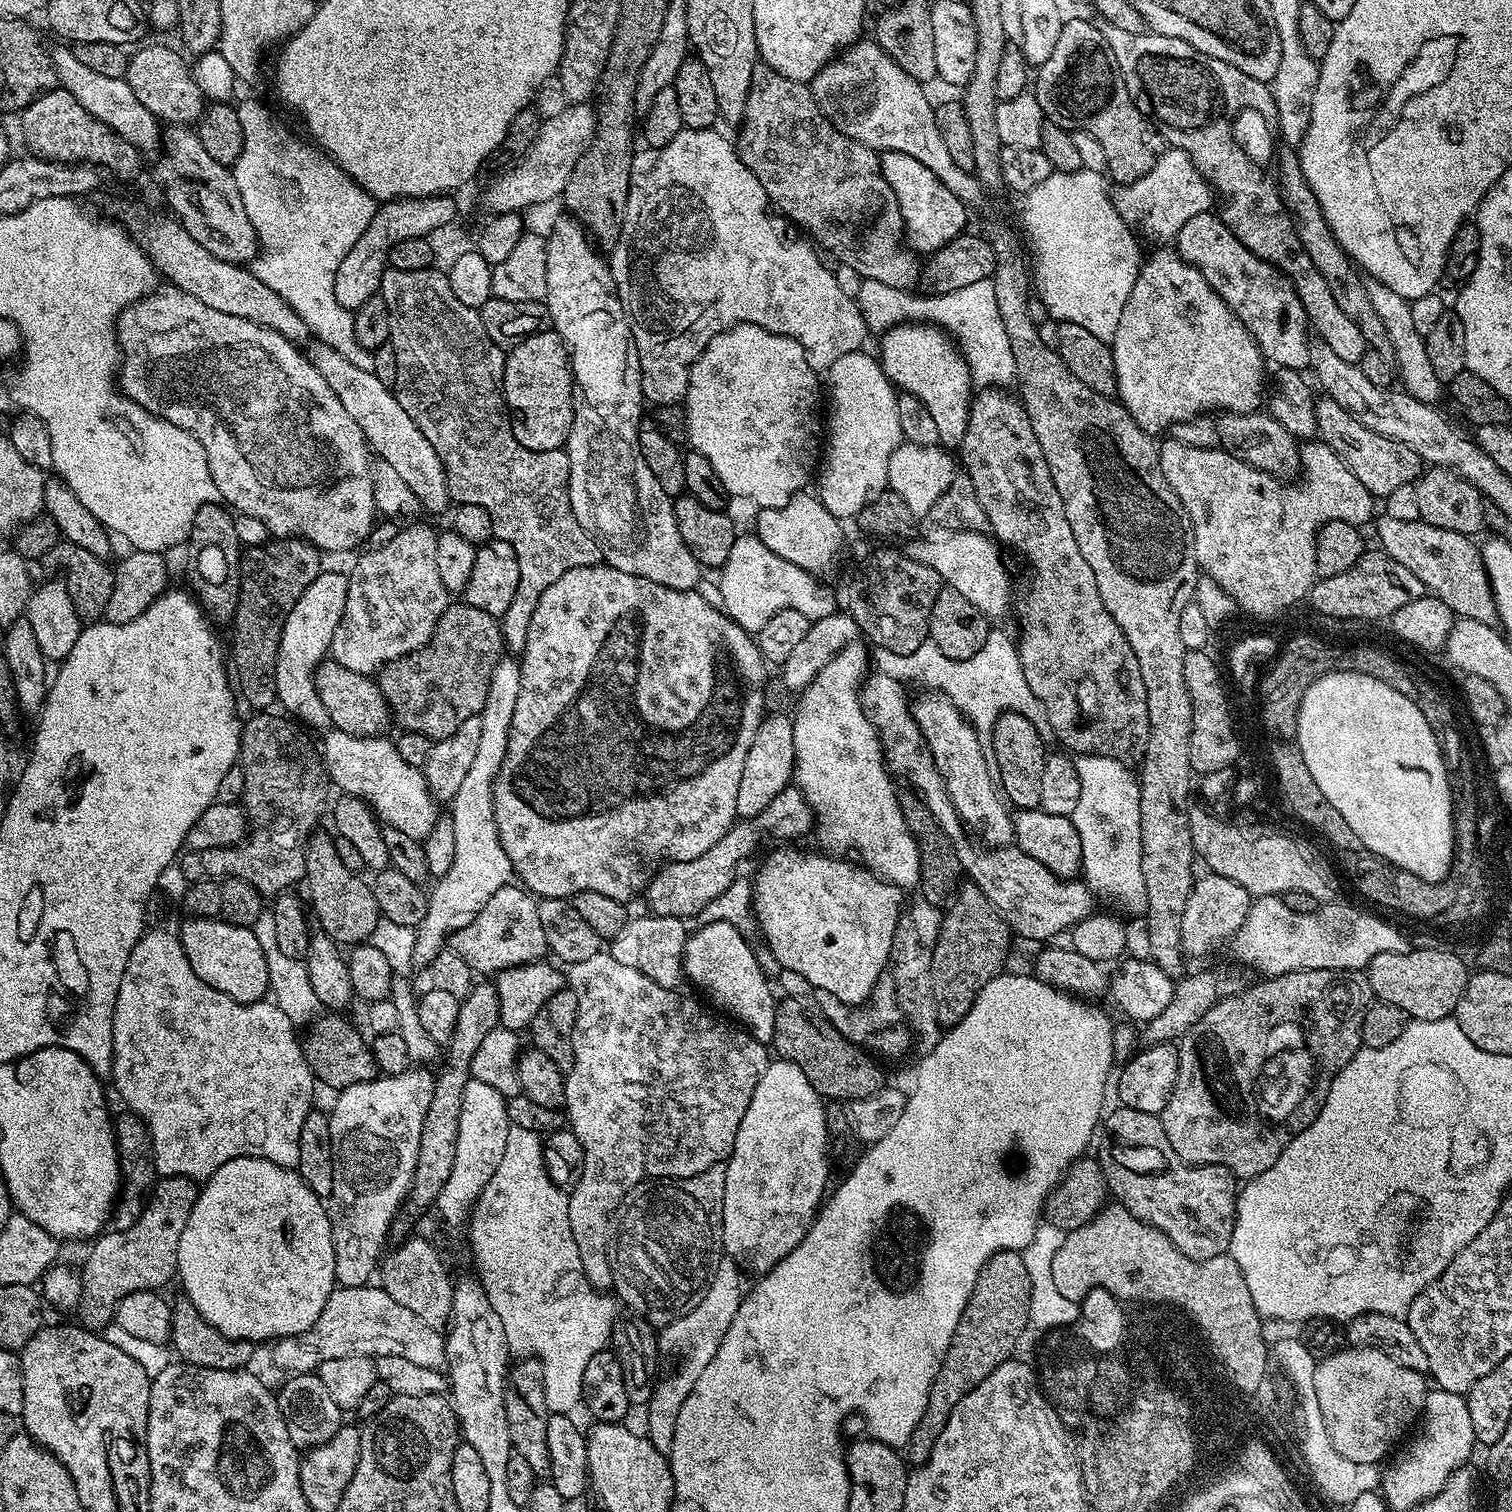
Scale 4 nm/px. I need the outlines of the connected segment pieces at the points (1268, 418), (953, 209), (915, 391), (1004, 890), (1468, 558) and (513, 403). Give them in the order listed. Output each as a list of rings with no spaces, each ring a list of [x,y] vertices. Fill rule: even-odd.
[[[1257,410],[1255,412],[1224,412],[1215,417],[1219,447],[1228,452],[1234,458],[1262,470],[1266,474],[1277,478],[1292,478],[1301,471],[1300,448],[1297,437],[1282,426],[1267,411]]]
[[[897,152],[883,153],[880,169],[890,182],[894,194],[898,198],[898,206],[904,219],[904,235],[907,247],[913,248],[915,244],[937,244],[939,248],[946,246],[954,238],[958,238],[965,231],[968,224],[969,209],[922,162],[910,158],[910,154]]]
[[[905,323],[879,337],[878,359],[886,378],[901,393],[918,398],[938,426],[940,444],[955,449],[968,425],[968,409],[974,396],[971,372],[953,339],[940,328],[921,323]]]
[[[958,834],[952,836],[952,845],[967,879],[976,883],[984,896],[990,898],[1017,937],[1048,942],[1051,936],[1067,933],[1079,920],[1093,915],[1094,893],[1083,879],[1056,876],[1046,865],[1038,862],[1038,858],[1030,858],[1030,854],[1015,846],[995,850],[975,848]]]
[[[1381,515],[1375,521],[1375,528],[1384,555],[1406,566],[1406,570],[1410,570],[1431,595],[1446,602],[1446,606],[1450,606],[1457,617],[1477,620],[1483,624],[1497,623],[1492,584],[1488,581],[1484,564],[1480,560],[1480,548],[1472,545],[1475,544],[1473,537],[1430,526],[1422,519],[1402,522],[1399,518],[1386,515]]]
[[[555,330],[528,336],[505,355],[503,389],[506,411],[512,421],[512,433],[518,443],[531,452],[563,449],[567,445],[568,431],[574,418],[572,365],[568,362],[568,347]]]

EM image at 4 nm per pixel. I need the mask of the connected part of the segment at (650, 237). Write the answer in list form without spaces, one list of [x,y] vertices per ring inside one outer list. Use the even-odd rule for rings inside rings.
[[[683,127],[678,134],[674,134],[674,138],[670,138],[670,142],[666,142],[666,146],[645,147],[644,152],[637,151],[632,157],[626,214],[618,242],[610,252],[610,267],[616,283],[616,293],[622,302],[624,313],[628,315],[628,325],[640,355],[644,399],[652,406],[680,404],[688,395],[688,379],[692,363],[703,354],[714,337],[728,328],[733,328],[735,324],[762,326],[779,336],[794,338],[803,346],[804,356],[817,374],[827,373],[828,368],[834,366],[838,358],[842,358],[842,354],[861,351],[865,347],[864,335],[868,336],[870,332],[857,301],[845,294],[842,286],[838,286],[835,272],[822,267],[822,262],[818,262],[816,257],[816,248],[807,239],[800,240],[801,233],[789,221],[770,211],[768,195],[766,190],[762,190],[762,182],[758,182],[758,178],[754,178],[751,170],[744,165],[737,145],[733,141],[731,144],[722,133],[716,131],[709,128]]]

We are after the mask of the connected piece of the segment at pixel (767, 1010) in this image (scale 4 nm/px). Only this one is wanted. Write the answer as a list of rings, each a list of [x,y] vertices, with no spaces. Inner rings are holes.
[[[704,922],[699,925],[697,932],[693,931],[684,943],[684,974],[696,988],[701,988],[724,1013],[727,1014],[737,1025],[743,1026],[758,1042],[768,1046],[772,1043],[774,1034],[774,1022],[778,1007],[778,996],[772,993],[768,985],[769,973],[764,971],[760,964],[759,955],[748,945],[746,937],[740,933],[741,929],[730,922]]]

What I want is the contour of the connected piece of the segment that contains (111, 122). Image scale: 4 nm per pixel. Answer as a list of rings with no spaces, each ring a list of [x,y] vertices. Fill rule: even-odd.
[[[53,47],[50,52],[52,64],[56,67],[59,87],[74,94],[74,98],[78,98],[78,102],[86,106],[86,110],[90,110],[94,118],[98,118],[98,122],[106,122],[110,130],[122,134],[122,138],[126,138],[126,142],[140,149],[141,153],[148,154],[155,148],[157,151],[162,144],[161,121],[157,120],[154,114],[150,114],[150,110],[146,110],[146,106],[138,102],[138,98],[134,98],[134,90],[130,90],[127,79],[105,78],[103,74],[98,74],[82,62],[78,62],[78,58],[74,58],[71,47],[60,47],[64,48]]]

